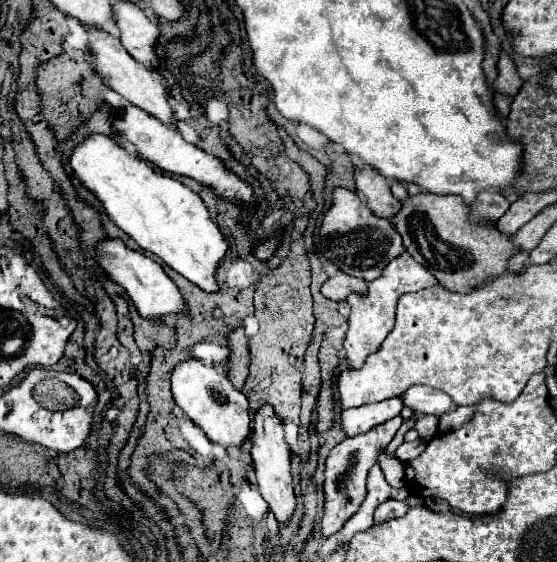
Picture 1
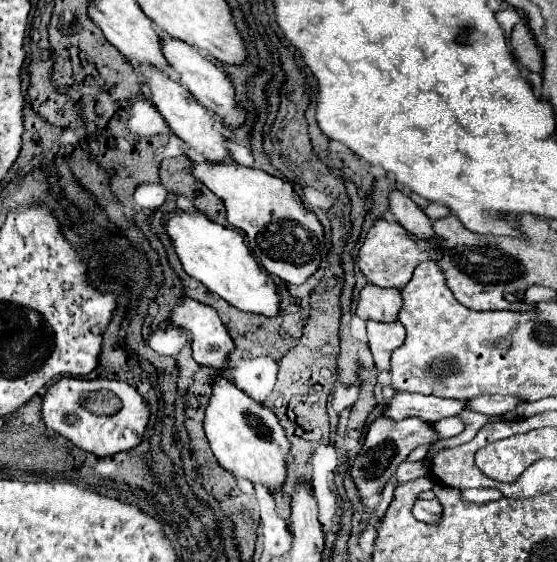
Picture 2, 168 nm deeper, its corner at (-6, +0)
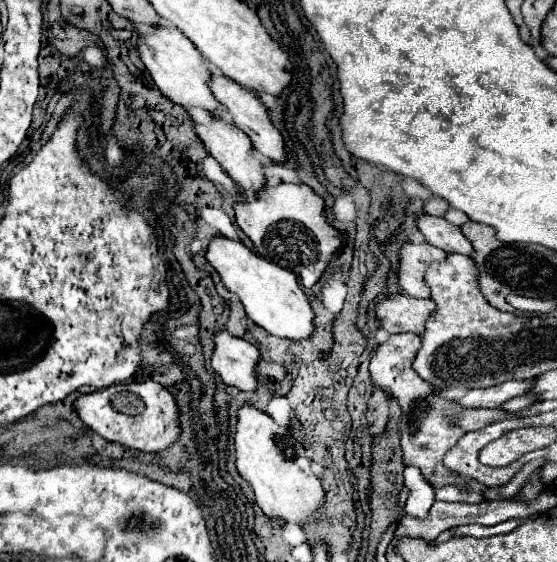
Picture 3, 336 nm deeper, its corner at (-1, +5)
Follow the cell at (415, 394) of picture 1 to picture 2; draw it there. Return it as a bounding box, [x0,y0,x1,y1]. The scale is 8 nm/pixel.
[469,395,525,415]

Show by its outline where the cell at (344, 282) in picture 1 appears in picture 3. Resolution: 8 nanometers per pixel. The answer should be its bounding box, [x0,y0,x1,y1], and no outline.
[374,294,432,332]

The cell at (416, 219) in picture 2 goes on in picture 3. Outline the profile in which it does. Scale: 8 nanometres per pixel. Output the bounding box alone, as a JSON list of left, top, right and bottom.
[416,214,472,254]

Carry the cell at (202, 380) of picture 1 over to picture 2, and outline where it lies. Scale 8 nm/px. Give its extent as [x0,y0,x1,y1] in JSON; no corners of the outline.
[205,377,291,491]

